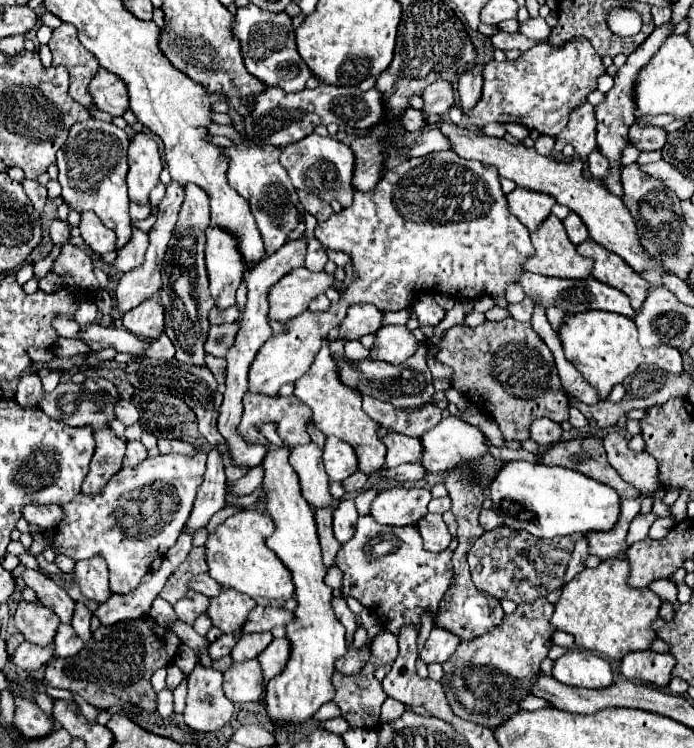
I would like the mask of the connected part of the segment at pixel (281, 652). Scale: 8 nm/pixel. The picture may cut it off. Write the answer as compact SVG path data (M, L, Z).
M272 639L272 643L266 647L266 651L262 651L262 655L258 655L258 663L262 667L262 677L264 677L264 689L266 683L278 675L278 671L282 671L282 667L286 665L290 653L290 643L286 643L286 639Z

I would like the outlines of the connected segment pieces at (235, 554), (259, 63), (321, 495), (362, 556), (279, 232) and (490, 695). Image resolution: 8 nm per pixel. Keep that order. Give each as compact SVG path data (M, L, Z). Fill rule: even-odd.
M242 509L228 517L222 525L210 533L206 541L206 563L208 573L222 587L234 587L256 601L256 605L272 605L282 607L282 603L294 597L294 583L290 579L290 571L286 571L284 563L266 547L264 537L272 535L274 523L266 513L258 513L254 509Z
M254 5L240 7L234 15L232 37L240 41L242 57L248 73L260 79L268 87L280 87L286 93L294 93L294 91L302 91L304 83L312 77L310 69L306 67L306 63L302 63L302 57L296 51L294 27L284 11L270 13Z
M316 443L294 445L290 449L290 465L298 473L302 497L312 507L338 507L340 501L328 493L326 471L322 471L322 449Z
M370 515L358 517L356 533L338 551L336 565L344 573L340 587L342 597L352 597L362 607L374 611L384 629L394 635L398 635L400 627L406 625L420 629L420 619L426 611L436 619L438 603L454 577L450 551L430 553L422 547L422 539L414 525L380 525L370 519Z
M238 141L230 147L222 147L222 155L228 157L228 183L230 187L250 203L250 211L256 219L260 235L264 239L266 255L274 255L286 241L286 235L298 225L298 195L296 189L290 185L290 177L286 169L278 163L280 149L276 147L258 147Z
M542 597L534 603L518 605L512 615L506 615L502 623L488 633L460 643L454 655L442 663L444 677L440 681L454 715L494 729L498 723L518 713L520 699L530 695L534 671L540 669L540 661L548 655L552 633L554 627L550 625L550 601Z

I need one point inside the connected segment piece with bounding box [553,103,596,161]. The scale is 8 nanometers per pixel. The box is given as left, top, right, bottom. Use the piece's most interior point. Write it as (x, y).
(579, 132)

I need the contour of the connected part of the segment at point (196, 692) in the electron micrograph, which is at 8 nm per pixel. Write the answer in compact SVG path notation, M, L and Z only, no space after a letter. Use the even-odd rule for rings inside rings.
M196 665L188 675L188 695L184 721L194 731L222 729L234 713L234 705L222 691L222 673Z

